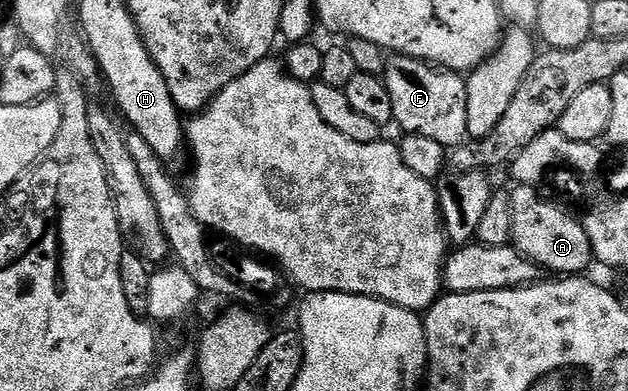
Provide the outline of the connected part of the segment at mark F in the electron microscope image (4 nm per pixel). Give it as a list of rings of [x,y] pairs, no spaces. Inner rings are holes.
[[[392,54],[387,57],[382,79],[390,90],[390,102],[394,102],[394,121],[405,128],[403,130],[405,133],[431,138],[445,150],[451,150],[465,143],[468,136],[466,118],[468,82],[461,73],[437,70],[425,60]]]

